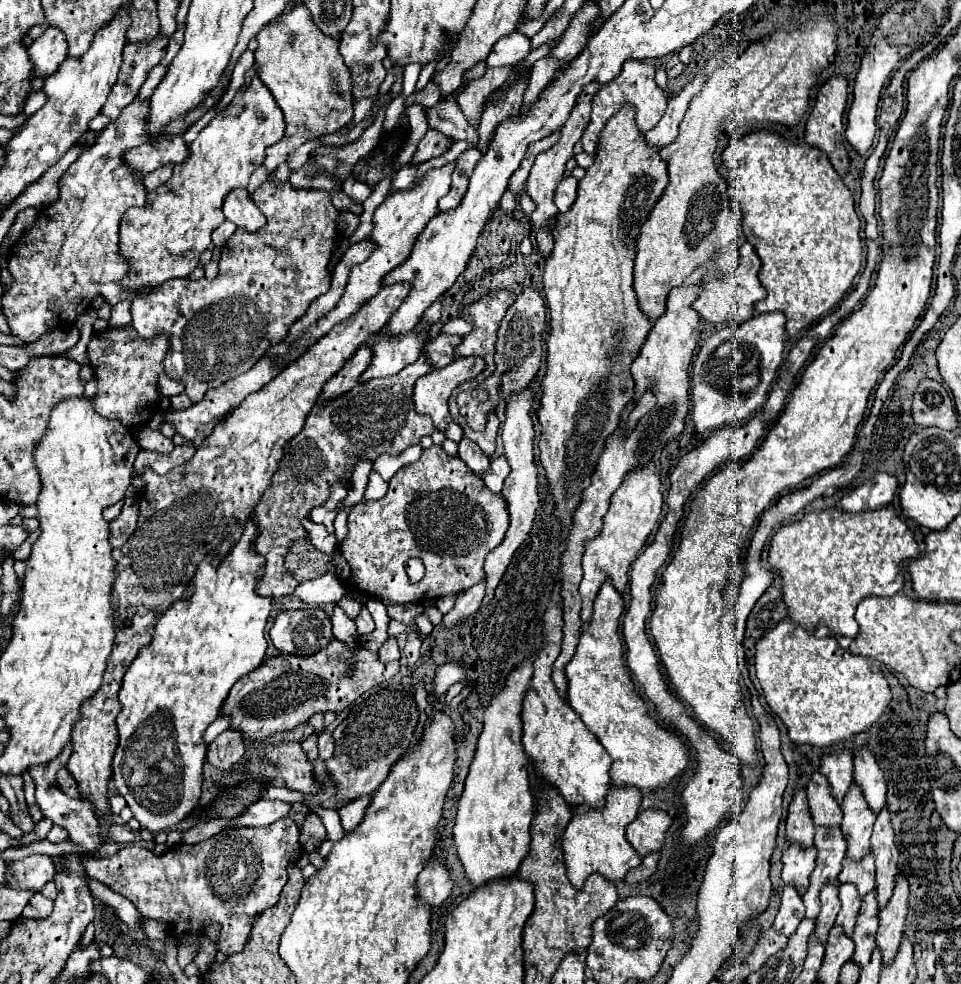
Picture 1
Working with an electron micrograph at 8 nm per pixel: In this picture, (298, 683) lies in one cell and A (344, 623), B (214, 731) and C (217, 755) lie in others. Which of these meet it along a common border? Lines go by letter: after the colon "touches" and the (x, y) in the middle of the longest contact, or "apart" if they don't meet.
A: touches (347, 643)
B: touches (226, 718)
C: touches (239, 732)

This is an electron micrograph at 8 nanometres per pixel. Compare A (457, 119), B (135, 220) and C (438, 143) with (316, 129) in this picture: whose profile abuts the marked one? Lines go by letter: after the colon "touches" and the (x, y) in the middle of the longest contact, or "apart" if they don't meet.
A: apart
B: touches (275, 101)
C: apart

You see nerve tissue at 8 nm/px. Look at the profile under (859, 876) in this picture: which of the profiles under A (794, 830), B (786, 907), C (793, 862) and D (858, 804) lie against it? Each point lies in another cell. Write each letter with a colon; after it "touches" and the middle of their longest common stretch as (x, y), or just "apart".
A: apart
B: apart
C: apart
D: touches (857, 860)

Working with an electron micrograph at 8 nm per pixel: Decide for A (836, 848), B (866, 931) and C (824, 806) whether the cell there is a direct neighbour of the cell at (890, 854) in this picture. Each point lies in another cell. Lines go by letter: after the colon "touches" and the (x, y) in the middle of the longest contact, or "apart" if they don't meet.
A: apart
B: touches (876, 899)
C: apart

